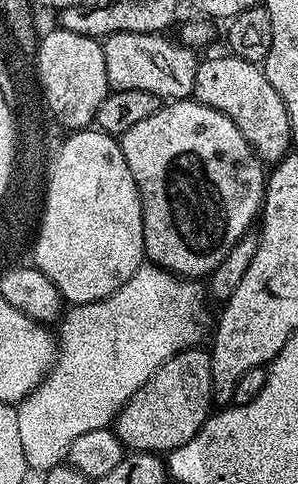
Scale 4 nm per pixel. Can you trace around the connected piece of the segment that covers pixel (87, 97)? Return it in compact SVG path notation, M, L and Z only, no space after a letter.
M54 28L54 31L46 39L43 37L39 41L38 54L42 57L44 96L50 97L52 112L58 113L60 120L65 120L65 122L84 122L89 127L94 122L94 117L100 108L100 104L104 104L106 95L111 91L108 84L108 72L104 68L102 42L97 38L80 36L76 32Z

